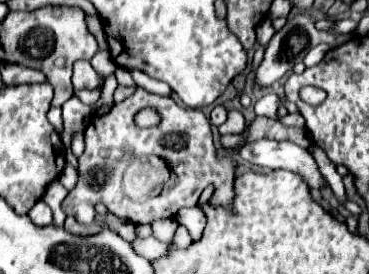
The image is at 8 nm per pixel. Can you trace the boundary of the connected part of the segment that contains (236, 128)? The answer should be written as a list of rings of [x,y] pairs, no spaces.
[[[231,110],[227,122],[225,122],[223,126],[219,126],[219,132],[221,132],[221,134],[241,134],[243,128],[245,128],[245,120],[243,120],[241,112]]]

